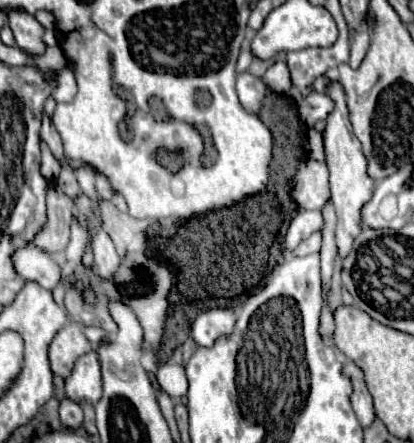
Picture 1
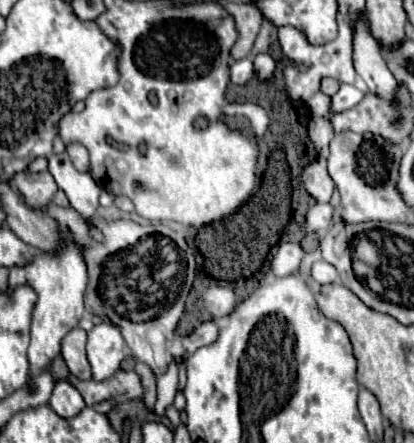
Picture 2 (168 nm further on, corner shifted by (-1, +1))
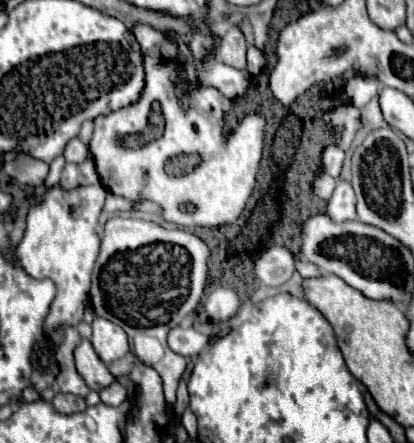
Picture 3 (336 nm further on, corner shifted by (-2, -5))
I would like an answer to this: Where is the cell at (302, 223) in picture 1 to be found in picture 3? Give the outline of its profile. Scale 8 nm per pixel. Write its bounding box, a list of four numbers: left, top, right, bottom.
[326,180,356,222]

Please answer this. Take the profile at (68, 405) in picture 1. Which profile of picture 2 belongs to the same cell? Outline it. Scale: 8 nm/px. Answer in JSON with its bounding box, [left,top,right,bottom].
[49,380,85,418]

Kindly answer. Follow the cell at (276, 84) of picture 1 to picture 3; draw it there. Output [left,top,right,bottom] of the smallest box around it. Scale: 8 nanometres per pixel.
[248,46,266,74]

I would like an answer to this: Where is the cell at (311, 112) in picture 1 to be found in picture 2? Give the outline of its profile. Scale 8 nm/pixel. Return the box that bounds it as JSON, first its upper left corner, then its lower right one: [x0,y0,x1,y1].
[331,84,365,114]

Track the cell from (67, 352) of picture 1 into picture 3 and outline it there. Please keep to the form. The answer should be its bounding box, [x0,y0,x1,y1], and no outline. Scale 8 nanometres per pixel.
[74,338,116,392]

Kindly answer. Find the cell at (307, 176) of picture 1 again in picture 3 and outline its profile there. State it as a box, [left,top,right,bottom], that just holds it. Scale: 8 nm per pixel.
[314,174,336,198]

